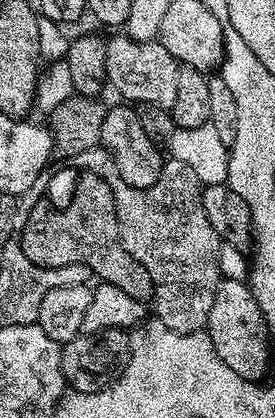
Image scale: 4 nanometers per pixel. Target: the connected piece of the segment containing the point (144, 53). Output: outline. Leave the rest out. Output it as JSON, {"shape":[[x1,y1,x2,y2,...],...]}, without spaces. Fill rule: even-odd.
{"shape":[[126,35,107,41,107,79,127,103,170,107,177,99,180,64,158,40,133,41]]}

